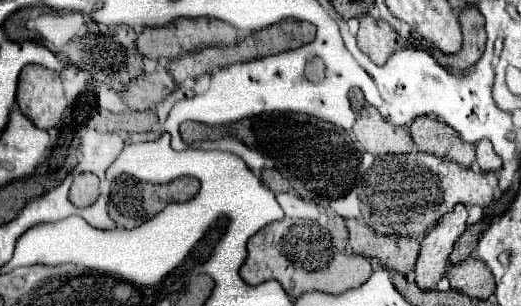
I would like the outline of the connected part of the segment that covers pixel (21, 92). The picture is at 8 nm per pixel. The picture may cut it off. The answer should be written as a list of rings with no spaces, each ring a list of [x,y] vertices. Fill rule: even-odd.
[[[27,65],[19,75],[17,105],[35,127],[45,131],[57,127],[67,111],[59,75],[39,65]]]

